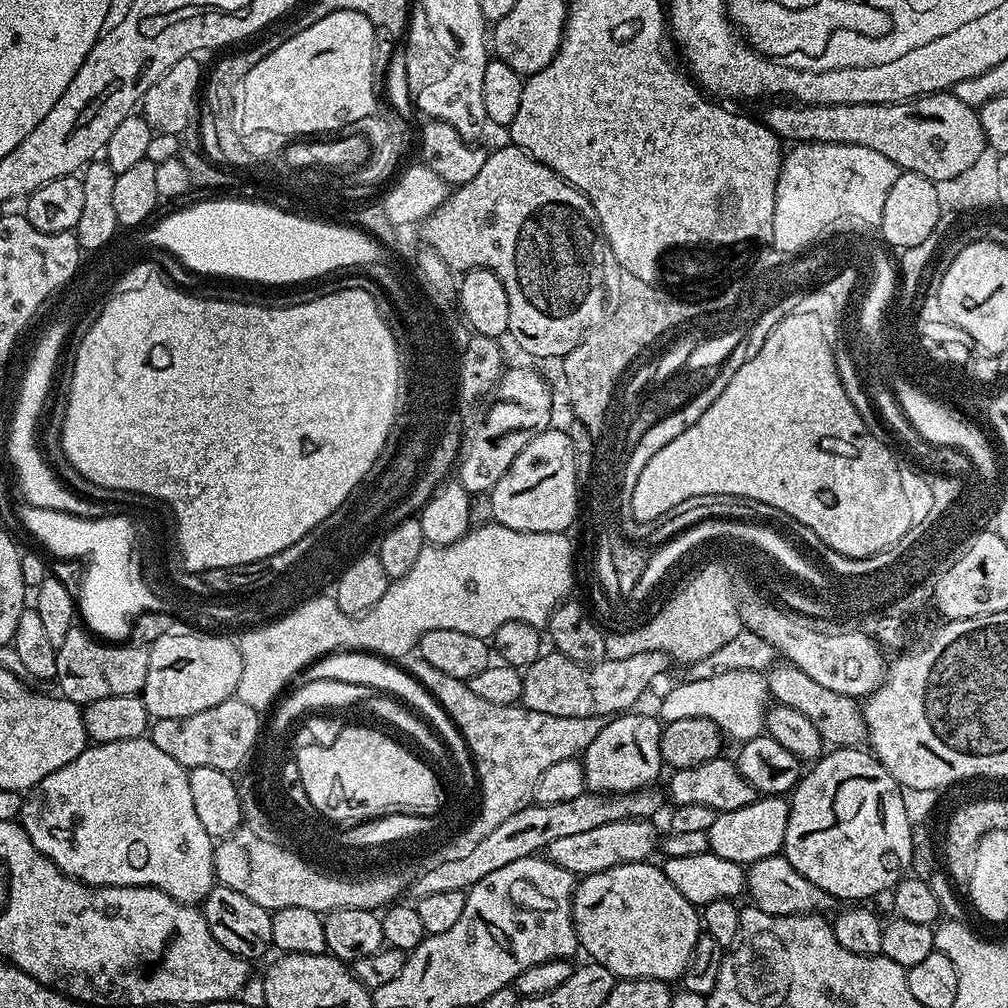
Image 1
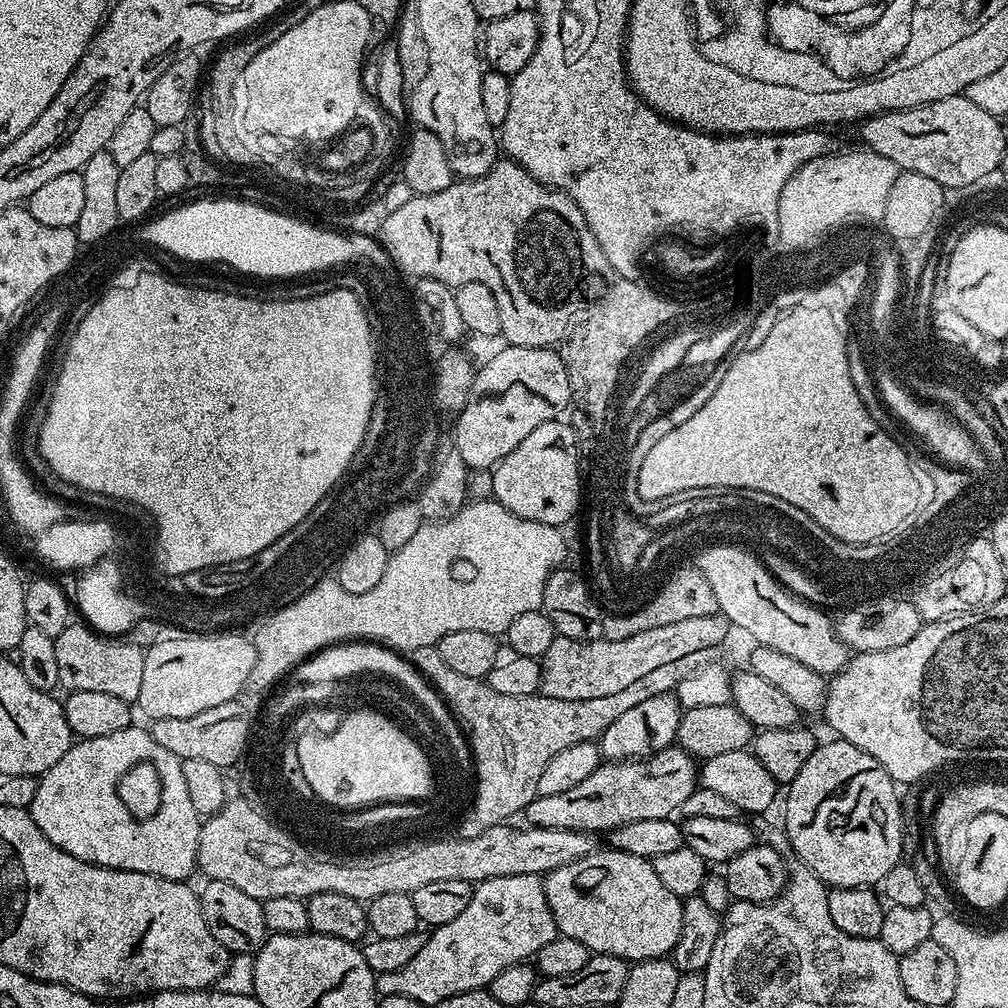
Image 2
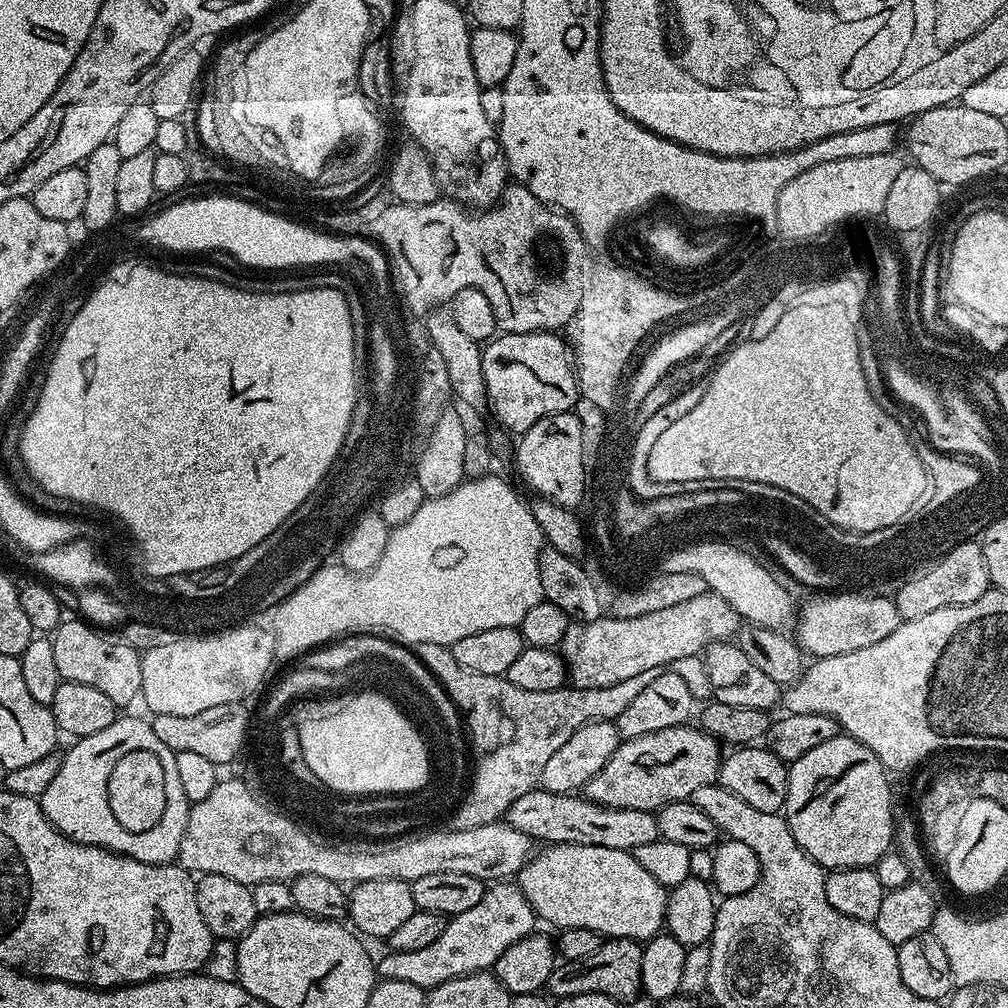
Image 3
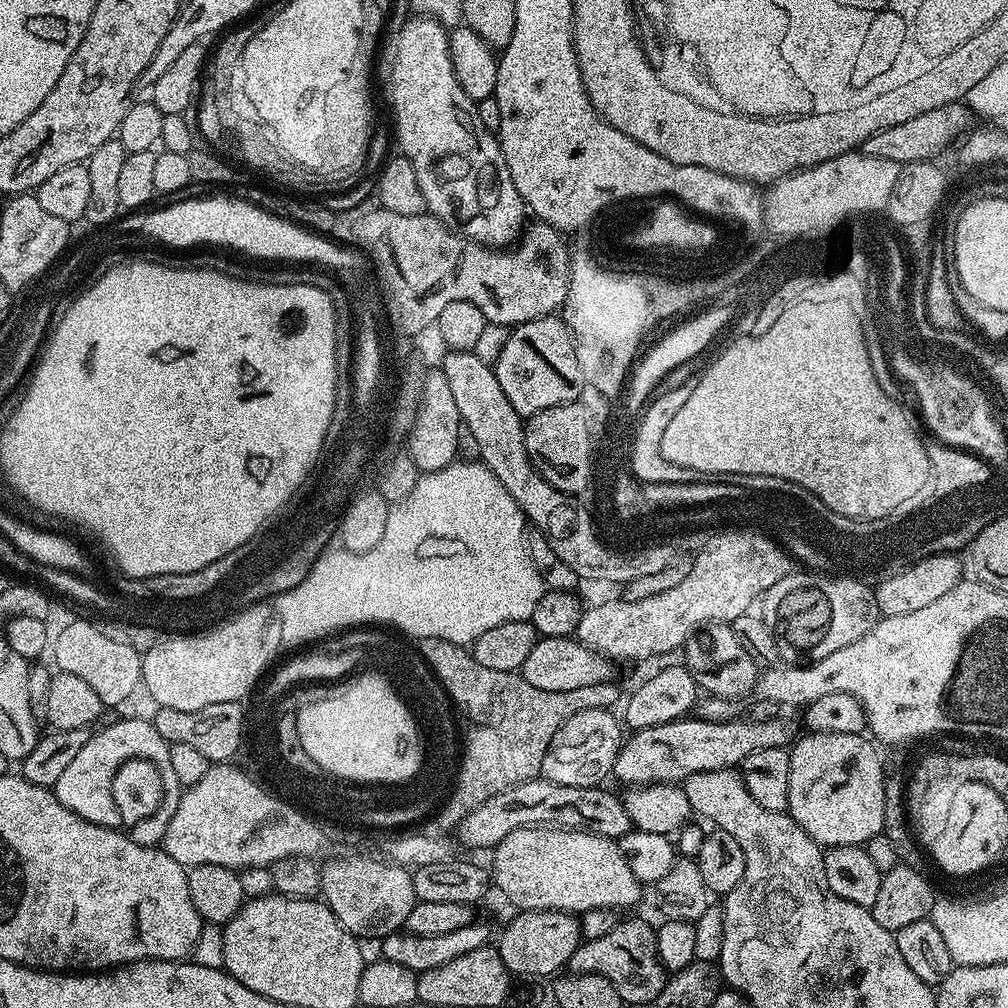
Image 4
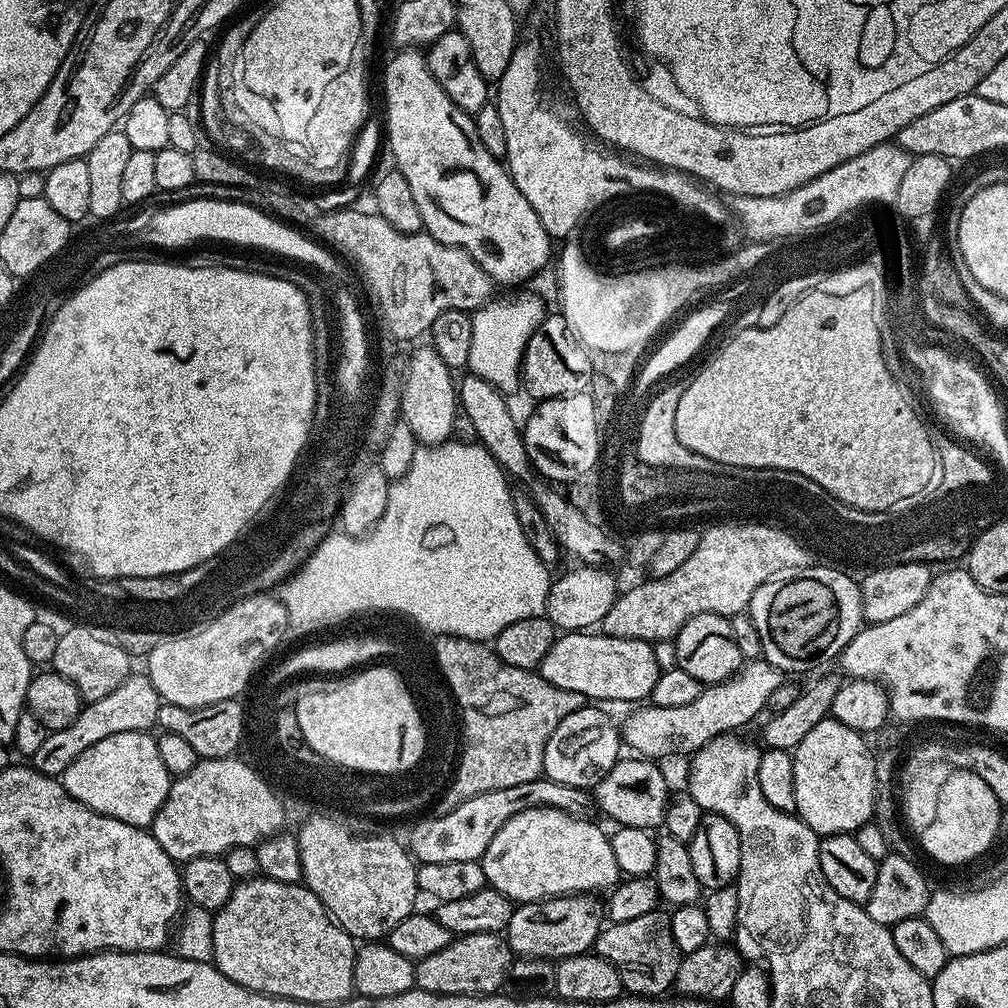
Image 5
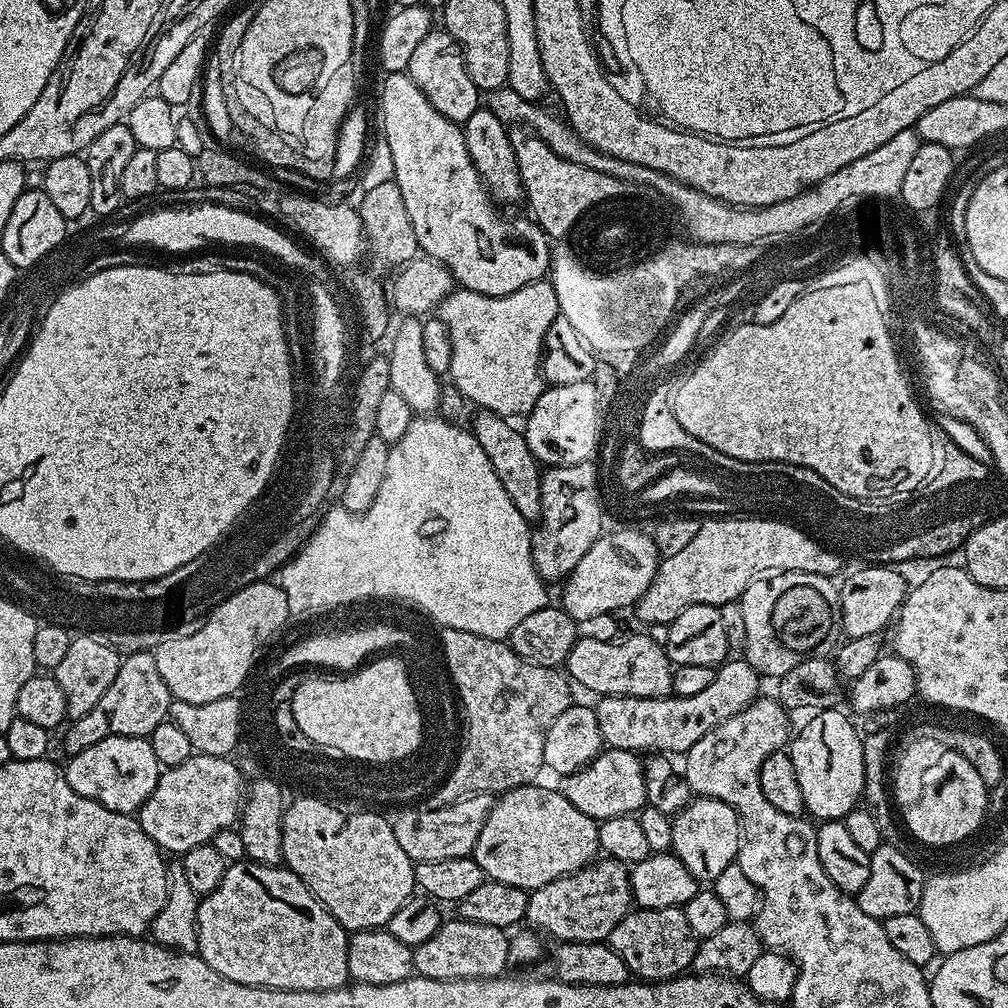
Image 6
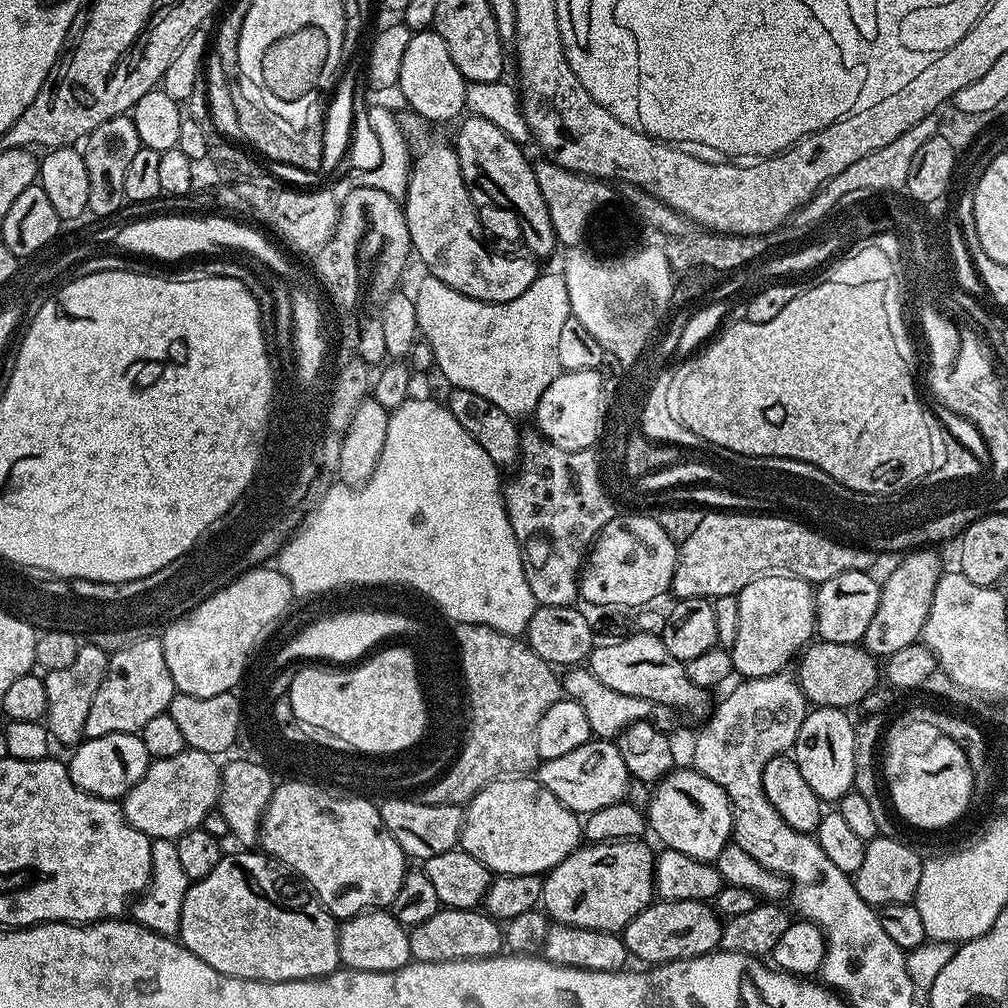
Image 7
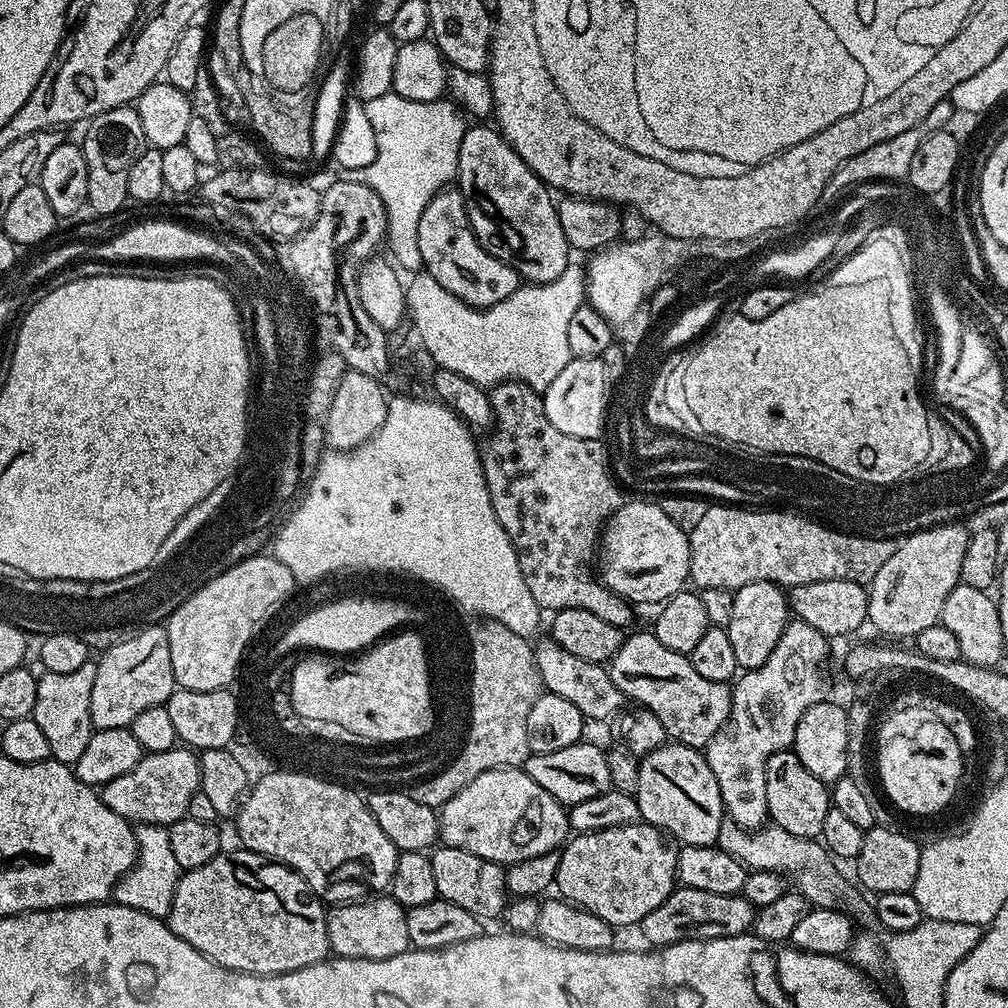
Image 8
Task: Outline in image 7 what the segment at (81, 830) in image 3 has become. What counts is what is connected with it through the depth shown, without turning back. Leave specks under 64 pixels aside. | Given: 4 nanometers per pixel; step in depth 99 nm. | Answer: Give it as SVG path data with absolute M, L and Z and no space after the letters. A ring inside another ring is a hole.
M134 732L106 734L102 738L87 738L71 749L72 757L67 757L68 777L84 792L101 796L107 800L119 801L146 774L150 757L146 746L142 746L139 735Z

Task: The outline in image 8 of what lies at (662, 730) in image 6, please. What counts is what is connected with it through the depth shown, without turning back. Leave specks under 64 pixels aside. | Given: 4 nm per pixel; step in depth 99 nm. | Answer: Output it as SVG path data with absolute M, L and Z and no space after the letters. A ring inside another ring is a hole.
M550 638L539 640L537 639L534 644L536 669L540 675L541 685L547 691L558 694L558 698L566 698L566 702L571 702L573 706L578 706L578 710L582 710L582 714L589 721L611 721L625 707L626 698L622 690L614 686L605 665L577 658L576 655L562 650L562 646L558 646Z

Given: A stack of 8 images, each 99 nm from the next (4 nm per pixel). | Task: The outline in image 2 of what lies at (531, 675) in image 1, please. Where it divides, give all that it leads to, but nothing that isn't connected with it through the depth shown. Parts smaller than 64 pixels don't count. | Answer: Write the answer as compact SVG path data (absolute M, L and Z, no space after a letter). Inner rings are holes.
M713 614L702 618L685 618L683 622L670 622L670 626L656 626L654 630L642 630L642 634L634 634L634 638L621 640L575 640L556 635L554 642L550 642L550 650L546 650L540 660L539 695L585 700L618 694L618 690L626 690L626 686L638 682L638 678L646 678L650 670L658 670L658 666L666 666L666 662L674 662L698 650L719 649L728 632L728 621L719 614Z

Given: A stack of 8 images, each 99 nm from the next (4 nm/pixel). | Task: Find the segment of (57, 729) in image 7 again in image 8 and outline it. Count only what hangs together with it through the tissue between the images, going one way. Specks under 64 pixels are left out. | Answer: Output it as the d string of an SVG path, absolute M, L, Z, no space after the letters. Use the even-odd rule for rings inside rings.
M89 662L71 674L44 672L38 679L38 698L30 719L38 722L46 742L50 745L50 757L59 764L74 766L90 742L94 731L90 718L90 690L94 690L95 663Z

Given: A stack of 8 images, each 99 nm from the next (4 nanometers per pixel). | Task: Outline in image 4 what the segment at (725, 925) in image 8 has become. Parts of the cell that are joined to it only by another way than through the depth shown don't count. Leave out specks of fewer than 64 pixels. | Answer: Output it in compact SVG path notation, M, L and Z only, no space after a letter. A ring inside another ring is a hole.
M623 920L612 925L610 934L581 942L569 958L566 968L573 976L601 976L614 982L614 990L618 990L625 1005L651 1005L658 994L662 994L666 979L666 969L658 958L656 928L644 920Z

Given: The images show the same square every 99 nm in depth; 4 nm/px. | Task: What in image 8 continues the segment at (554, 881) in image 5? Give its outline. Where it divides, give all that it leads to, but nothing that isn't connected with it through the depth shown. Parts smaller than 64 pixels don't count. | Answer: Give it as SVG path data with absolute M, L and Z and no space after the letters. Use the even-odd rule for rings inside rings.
M523 767L499 768L486 770L486 774L478 774L474 782L462 786L450 802L446 802L439 810L442 817L442 844L445 848L467 848L470 854L485 856L495 864L509 865L522 862L525 856L538 858L538 854L557 851L569 839L570 832L566 827L566 808L559 804L534 778L524 773Z

